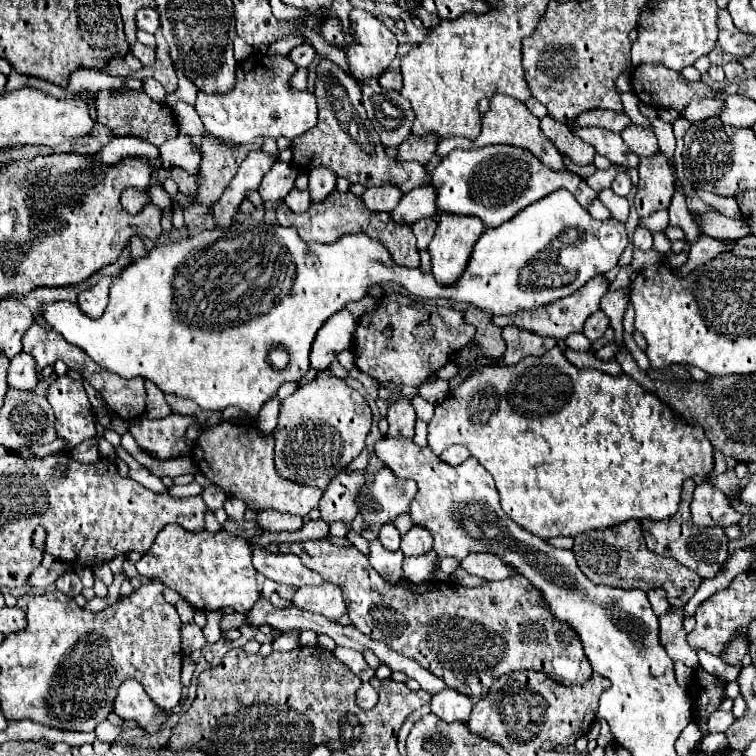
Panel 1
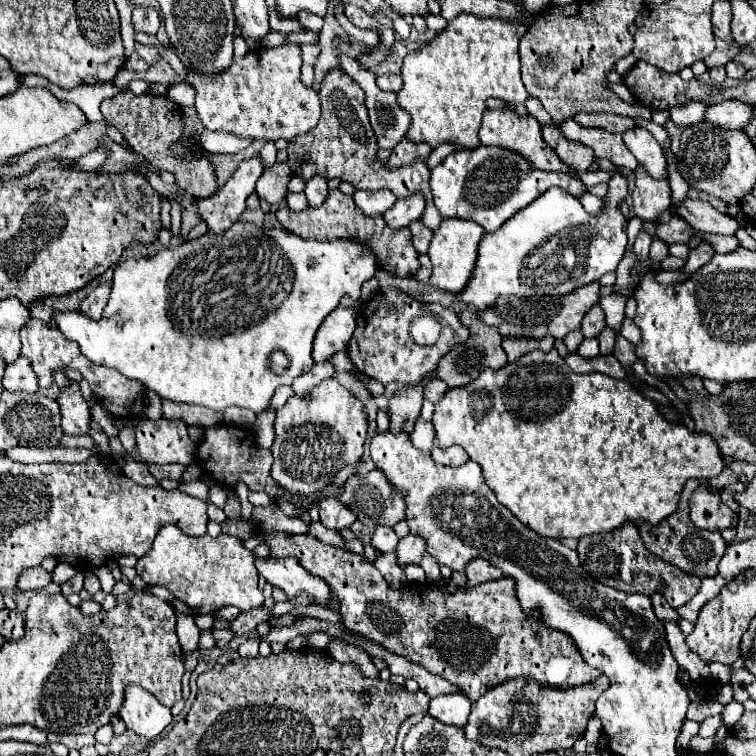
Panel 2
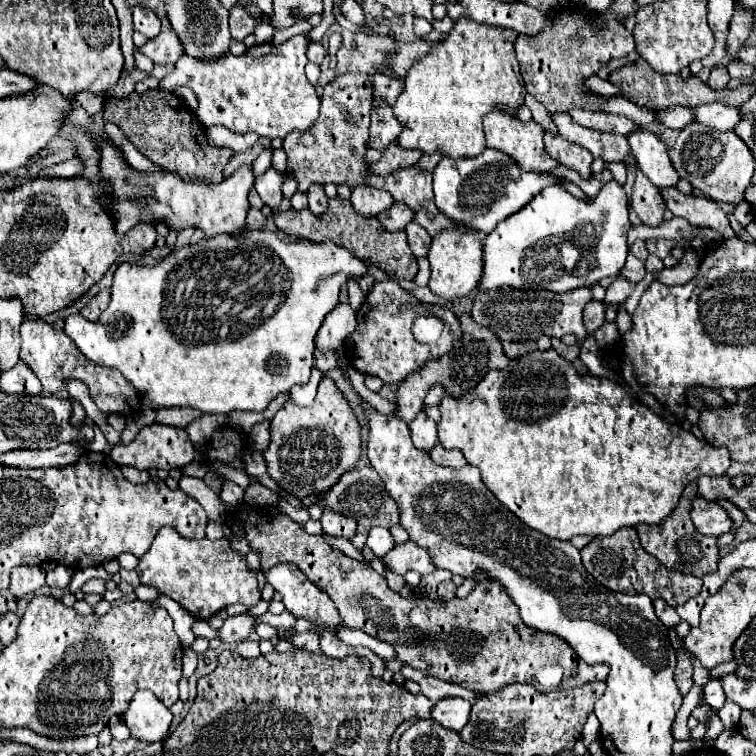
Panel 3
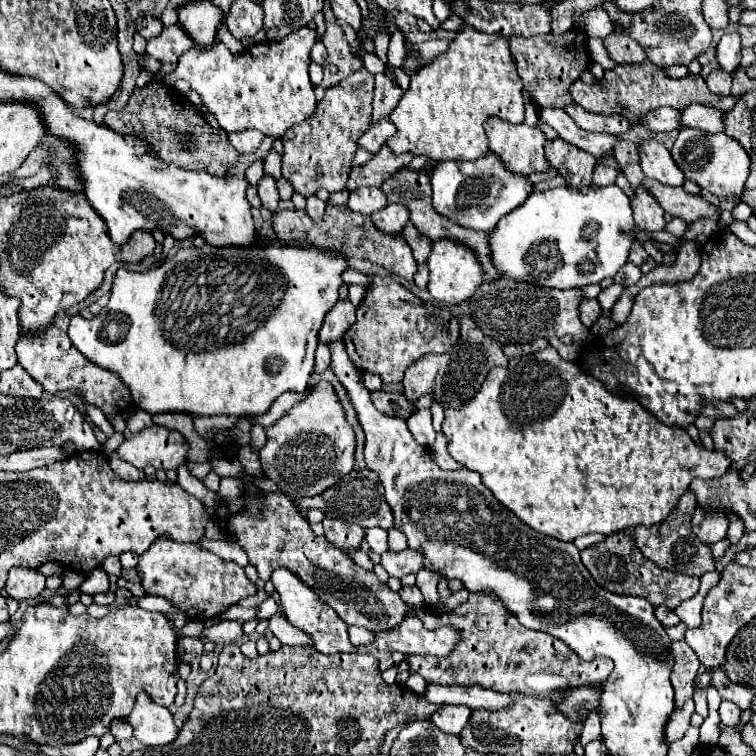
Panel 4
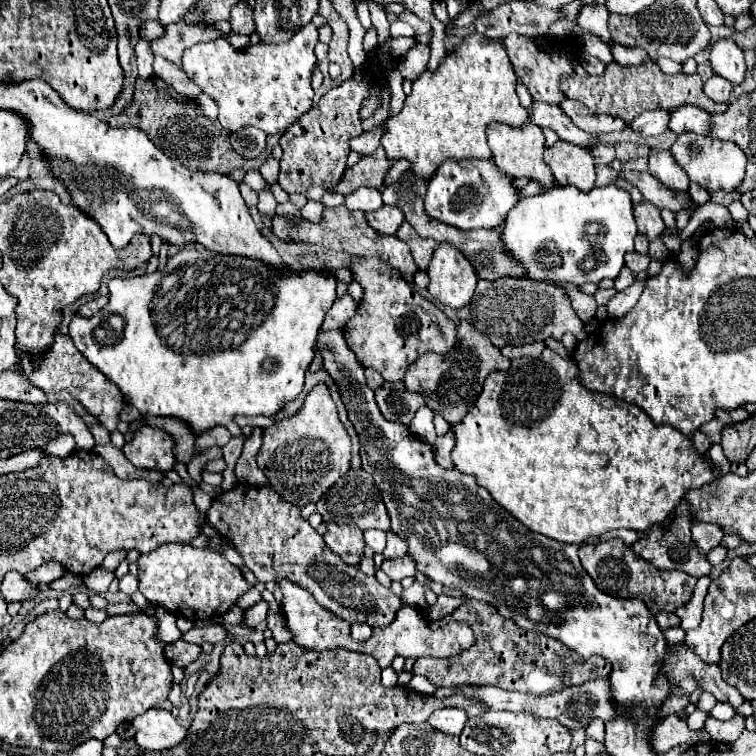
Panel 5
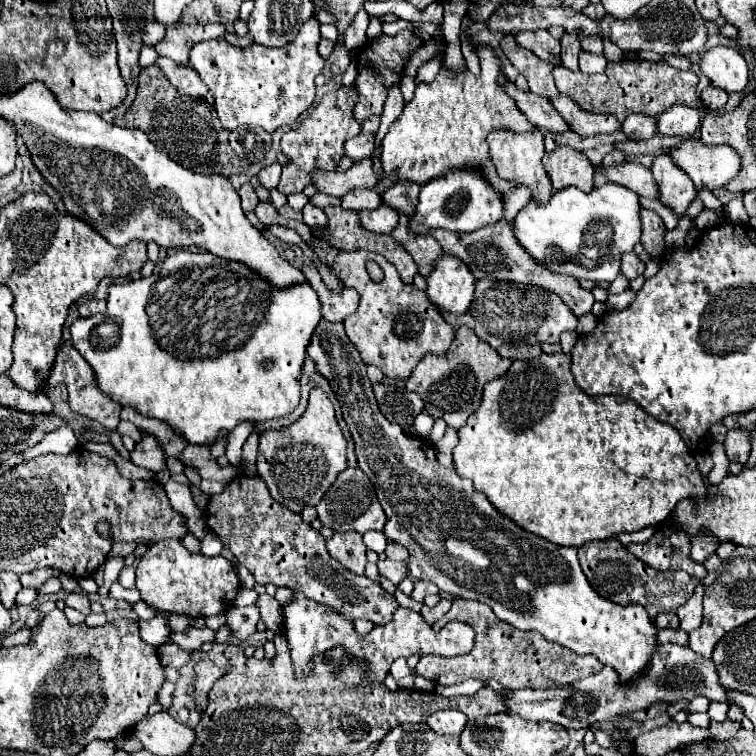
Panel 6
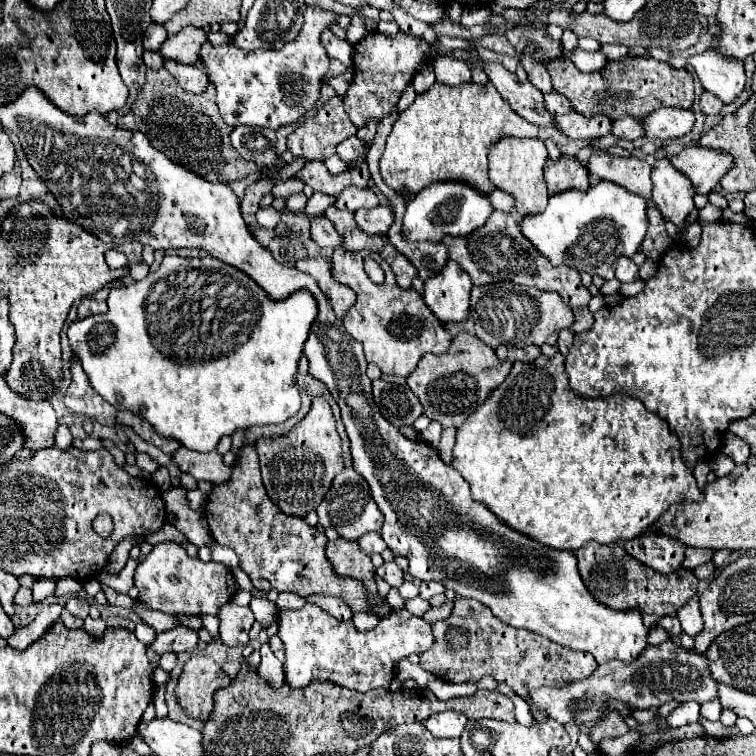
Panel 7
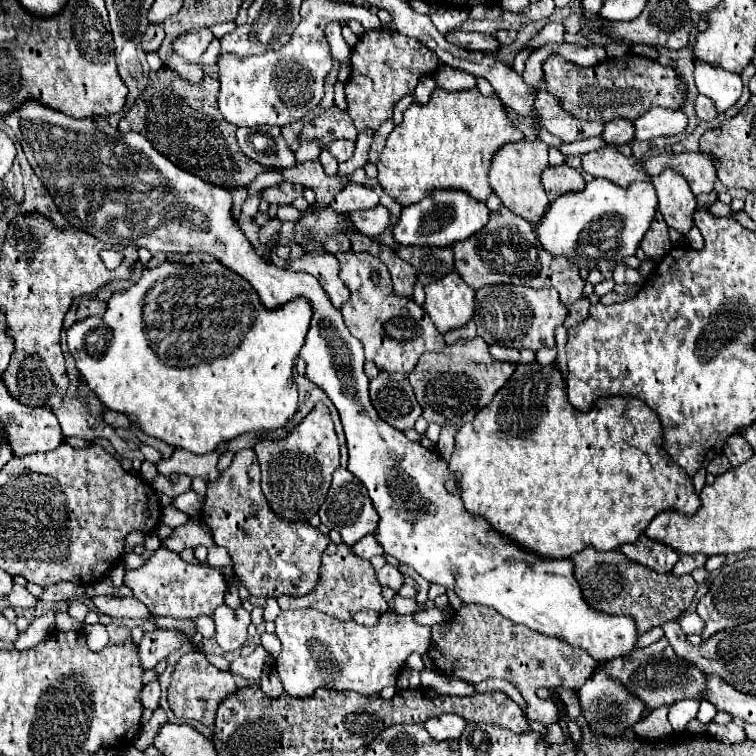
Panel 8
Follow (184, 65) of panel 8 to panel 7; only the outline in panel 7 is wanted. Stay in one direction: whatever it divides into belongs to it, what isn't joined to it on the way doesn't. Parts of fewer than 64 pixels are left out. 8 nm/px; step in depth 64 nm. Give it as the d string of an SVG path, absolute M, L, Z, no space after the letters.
M164 58L162 66L176 78L176 82L180 84L180 88L186 90L186 92L202 94L206 90L206 86L208 86L206 74L200 68L196 68L196 66L182 66L182 64L172 62L168 58Z

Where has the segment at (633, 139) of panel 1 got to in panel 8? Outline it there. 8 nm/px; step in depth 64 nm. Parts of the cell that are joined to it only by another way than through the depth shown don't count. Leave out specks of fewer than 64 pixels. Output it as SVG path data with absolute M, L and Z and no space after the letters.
M660 172L660 176L652 180L652 186L656 188L658 210L666 224L676 228L680 234L688 234L694 224L692 214L696 208L696 196L688 184L684 184L684 178L676 176L676 172Z

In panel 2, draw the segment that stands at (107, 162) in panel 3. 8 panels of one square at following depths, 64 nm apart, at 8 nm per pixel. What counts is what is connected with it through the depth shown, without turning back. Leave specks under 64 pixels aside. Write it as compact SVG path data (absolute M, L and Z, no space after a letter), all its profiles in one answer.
M260 156L248 158L240 162L232 178L212 198L200 198L196 202L202 220L214 234L222 234L240 218L240 214L246 210L244 202L254 192L262 172L264 172L262 158Z

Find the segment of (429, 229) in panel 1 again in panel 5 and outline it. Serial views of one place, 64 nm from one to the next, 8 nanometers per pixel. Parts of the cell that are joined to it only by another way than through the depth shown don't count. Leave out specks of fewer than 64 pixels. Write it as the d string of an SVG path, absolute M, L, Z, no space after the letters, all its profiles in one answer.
M404 222L400 226L400 230L398 230L396 236L410 246L410 252L412 252L418 268L420 270L426 270L428 268L428 262L430 262L430 258L434 254L434 250L438 248L438 242L436 240L428 240L428 238L420 238L408 222Z

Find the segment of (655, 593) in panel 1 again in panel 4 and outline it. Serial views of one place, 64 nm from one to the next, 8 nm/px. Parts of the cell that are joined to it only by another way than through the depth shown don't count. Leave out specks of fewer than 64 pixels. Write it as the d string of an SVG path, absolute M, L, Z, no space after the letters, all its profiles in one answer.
M664 606L656 608L656 618L658 618L658 620L660 620L660 622L666 627L676 625L680 622L678 616L674 614L674 610L664 608Z

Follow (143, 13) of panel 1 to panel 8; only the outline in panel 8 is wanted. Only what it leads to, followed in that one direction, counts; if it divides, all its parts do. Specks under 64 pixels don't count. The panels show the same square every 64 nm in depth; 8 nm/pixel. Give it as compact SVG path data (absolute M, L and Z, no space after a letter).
M150 24L148 30L144 32L142 36L142 48L146 52L152 52L152 50L158 50L160 44L164 40L164 28L160 24Z

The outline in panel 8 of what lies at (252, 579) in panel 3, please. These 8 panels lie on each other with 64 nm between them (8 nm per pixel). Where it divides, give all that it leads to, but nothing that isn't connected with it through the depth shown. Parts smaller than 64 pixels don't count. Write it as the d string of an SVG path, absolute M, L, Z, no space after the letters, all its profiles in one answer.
M160 546L138 570L128 570L124 574L124 584L132 588L134 596L148 606L152 614L176 618L198 618L200 614L212 616L214 610L224 604L228 592L222 570L204 564L188 564L178 552L164 546Z

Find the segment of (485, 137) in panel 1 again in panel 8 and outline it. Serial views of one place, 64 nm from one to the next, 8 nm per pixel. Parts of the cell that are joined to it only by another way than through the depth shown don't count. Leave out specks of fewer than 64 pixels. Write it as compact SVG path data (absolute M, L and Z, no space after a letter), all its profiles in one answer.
M520 140L506 144L504 148L500 148L500 152L496 152L490 164L488 178L492 190L502 198L502 204L506 208L510 208L514 214L522 216L530 224L536 224L548 208L548 198L540 182L540 174L546 166L548 166L548 144L544 144L542 140L534 142Z

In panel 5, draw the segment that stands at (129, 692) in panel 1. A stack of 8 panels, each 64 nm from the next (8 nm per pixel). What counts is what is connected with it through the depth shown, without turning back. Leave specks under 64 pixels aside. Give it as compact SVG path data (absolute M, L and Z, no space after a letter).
M148 708L148 712L136 716L132 726L136 730L136 742L144 750L166 750L180 744L186 736L186 728L168 710L158 708Z

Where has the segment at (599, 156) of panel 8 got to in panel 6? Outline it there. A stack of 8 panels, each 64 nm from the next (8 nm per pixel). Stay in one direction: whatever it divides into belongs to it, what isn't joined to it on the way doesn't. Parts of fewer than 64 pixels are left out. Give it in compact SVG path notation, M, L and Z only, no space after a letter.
M624 162L614 168L602 166L602 172L610 178L610 182L630 188L638 196L644 196L650 200L658 200L658 196L660 196L660 192L656 192L656 182L652 180L650 168L644 168L638 162Z

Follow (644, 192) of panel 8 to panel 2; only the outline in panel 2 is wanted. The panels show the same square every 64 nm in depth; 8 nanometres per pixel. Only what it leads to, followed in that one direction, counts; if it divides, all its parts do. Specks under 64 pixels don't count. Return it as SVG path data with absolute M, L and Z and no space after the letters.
M626 178L608 182L606 208L598 216L590 216L580 200L572 194L552 188L536 198L528 208L516 212L496 232L486 232L478 246L476 268L468 280L468 288L456 298L476 310L496 308L498 298L544 298L564 296L572 290L598 280L606 272L614 272L626 250L626 218L618 212L618 204L628 194Z

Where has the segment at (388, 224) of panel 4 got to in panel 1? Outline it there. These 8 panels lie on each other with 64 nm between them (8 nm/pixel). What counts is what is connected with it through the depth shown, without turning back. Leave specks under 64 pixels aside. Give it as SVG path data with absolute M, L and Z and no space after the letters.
M424 184L424 188L414 188L404 194L404 200L392 210L392 218L396 222L414 224L416 220L428 218L436 214L436 188L432 184Z

